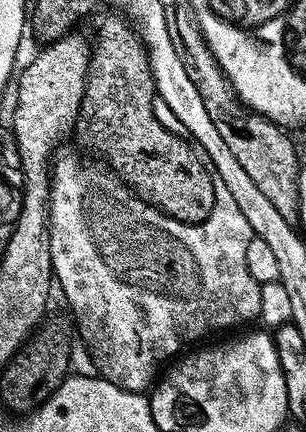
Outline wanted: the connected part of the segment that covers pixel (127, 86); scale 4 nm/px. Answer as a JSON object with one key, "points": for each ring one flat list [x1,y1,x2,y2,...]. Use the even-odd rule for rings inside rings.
{"points":[[120,16,109,17,100,26,95,40,93,36,93,51,87,67,87,85,74,129,93,151,104,156,102,159,106,167,116,172,148,204,155,205,174,220,200,224,211,212,216,177,190,139,184,138,178,131,175,133,175,130,159,121,155,79,150,58,147,56,147,46,133,27,132,21]]}

